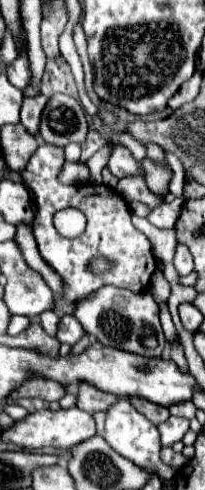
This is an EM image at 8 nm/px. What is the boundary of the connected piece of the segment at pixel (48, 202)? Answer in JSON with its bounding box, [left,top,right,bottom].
[21,143,157,315]

